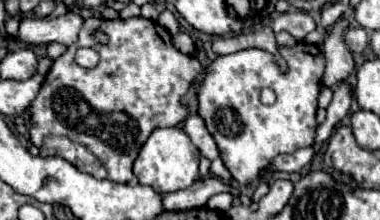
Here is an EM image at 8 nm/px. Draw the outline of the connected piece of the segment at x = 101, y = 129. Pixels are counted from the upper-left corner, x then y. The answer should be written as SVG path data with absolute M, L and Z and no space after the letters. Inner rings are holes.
M141 16L127 18L127 20L87 18L83 24L83 32L79 32L79 40L71 44L67 52L53 62L37 98L31 104L31 130L29 130L31 142L39 148L39 155L42 157L59 156L71 162L73 166L77 166L81 172L87 172L95 178L111 178L113 182L127 183L133 178L133 162L141 146L149 138L149 134L155 128L177 126L181 120L189 116L189 108L187 104L183 104L183 96L199 72L201 72L199 60L195 56L181 54L173 46L169 32L163 26L155 24L153 20L147 20ZM97 28L103 28L103 32L107 34L109 40L105 44L95 40ZM81 46L89 46L101 52L101 62L97 68L87 70L75 64L73 56L75 56L75 50Z

